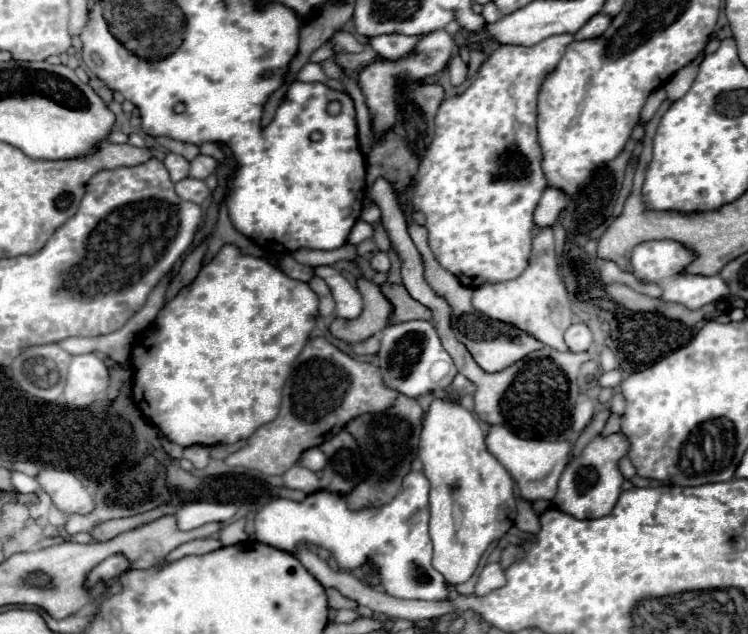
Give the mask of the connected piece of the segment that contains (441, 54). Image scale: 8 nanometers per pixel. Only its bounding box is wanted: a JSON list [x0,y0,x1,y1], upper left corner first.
[358,30,456,138]

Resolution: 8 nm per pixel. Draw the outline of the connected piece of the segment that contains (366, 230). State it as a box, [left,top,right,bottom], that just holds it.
[350,220,372,244]

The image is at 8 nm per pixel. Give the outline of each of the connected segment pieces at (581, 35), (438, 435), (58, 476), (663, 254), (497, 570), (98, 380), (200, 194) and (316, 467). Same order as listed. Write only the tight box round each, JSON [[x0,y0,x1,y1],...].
[[574,12,612,40],[418,394,516,584],[38,468,96,514],[632,240,730,310],[474,562,506,596],[64,354,108,408],[174,178,210,204],[300,448,326,472]]

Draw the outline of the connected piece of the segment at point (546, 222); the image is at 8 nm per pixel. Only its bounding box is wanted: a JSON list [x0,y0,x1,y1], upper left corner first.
[534,188,566,228]

